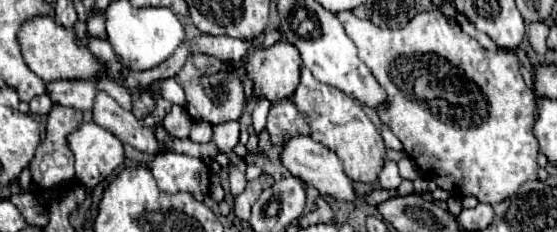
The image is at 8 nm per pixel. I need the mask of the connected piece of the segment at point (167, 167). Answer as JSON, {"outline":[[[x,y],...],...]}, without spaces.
{"outline":[[[159,153],[149,165],[157,185],[165,193],[187,191],[197,201],[209,193],[209,167],[203,165],[201,159],[181,155],[181,153]]]}

